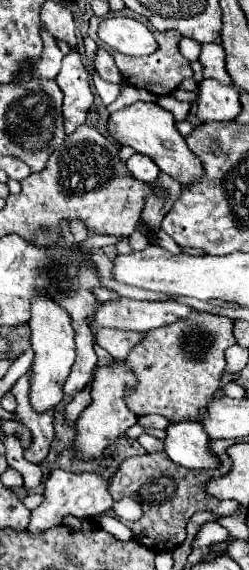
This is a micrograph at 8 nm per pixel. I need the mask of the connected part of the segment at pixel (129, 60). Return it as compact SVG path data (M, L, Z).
M93 16L91 20L89 20L89 36L97 42L99 48L107 50L107 52L113 56L113 60L115 60L119 72L123 74L123 80L129 82L131 86L143 88L143 90L151 90L151 94L157 94L157 96L165 96L165 94L171 94L173 90L177 90L177 86L181 84L181 80L193 76L193 70L191 70L191 66L189 66L189 60L183 58L181 52L179 52L179 40L181 40L183 36L181 36L177 30L155 32L157 42L159 42L159 50L157 50L155 54L151 54L151 56L133 58L133 56L125 56L125 54L119 54L119 52L115 52L115 50L109 50L109 48L97 38L97 26L99 26L102 19L103 17Z

